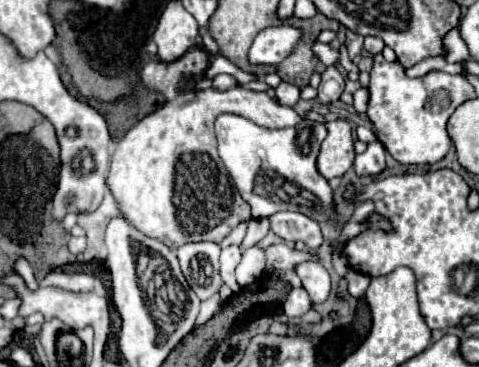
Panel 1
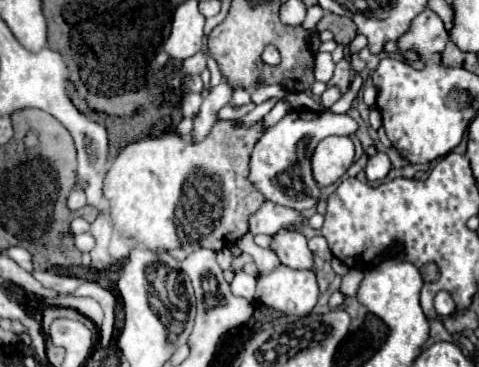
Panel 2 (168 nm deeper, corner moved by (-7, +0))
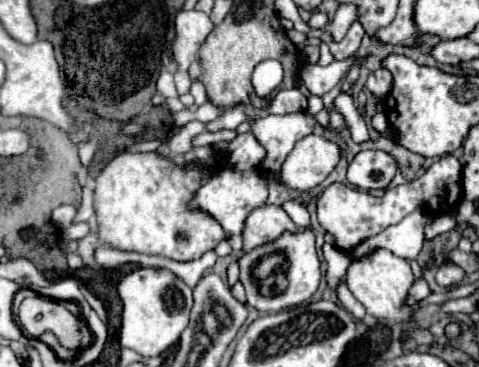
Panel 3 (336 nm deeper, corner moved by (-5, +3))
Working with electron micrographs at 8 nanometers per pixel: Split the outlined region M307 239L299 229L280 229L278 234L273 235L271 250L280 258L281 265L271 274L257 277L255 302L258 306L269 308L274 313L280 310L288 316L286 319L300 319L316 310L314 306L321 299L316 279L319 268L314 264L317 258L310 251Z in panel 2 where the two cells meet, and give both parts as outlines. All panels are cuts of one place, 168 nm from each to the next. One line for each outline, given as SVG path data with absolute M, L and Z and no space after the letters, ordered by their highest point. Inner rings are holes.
M280 229L273 235L271 250L280 258L281 265L292 267L294 270L310 270L318 272L314 261L317 258L310 251L307 239L299 229Z
M280 265L271 274L257 277L258 283L255 293L255 302L258 306L269 308L274 313L276 310L284 312L286 319L300 319L314 312L314 306L318 299L321 299L319 294L319 285L317 284L316 272L310 270L294 270L292 267Z

